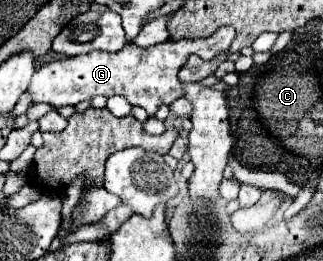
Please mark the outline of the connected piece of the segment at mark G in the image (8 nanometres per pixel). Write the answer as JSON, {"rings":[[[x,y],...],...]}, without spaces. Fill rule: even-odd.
{"rings":[[[220,27],[214,35],[206,39],[180,39],[180,41],[164,41],[152,47],[136,47],[128,43],[122,51],[106,53],[106,51],[90,51],[78,57],[66,57],[60,61],[52,61],[42,65],[28,87],[34,103],[52,103],[56,109],[62,105],[78,105],[80,101],[90,101],[96,95],[112,97],[122,95],[130,105],[144,107],[148,115],[154,115],[160,105],[170,107],[176,99],[184,97],[182,81],[178,79],[178,71],[188,61],[188,55],[196,53],[202,59],[214,59],[216,55],[228,51],[234,39],[232,27]]]}

